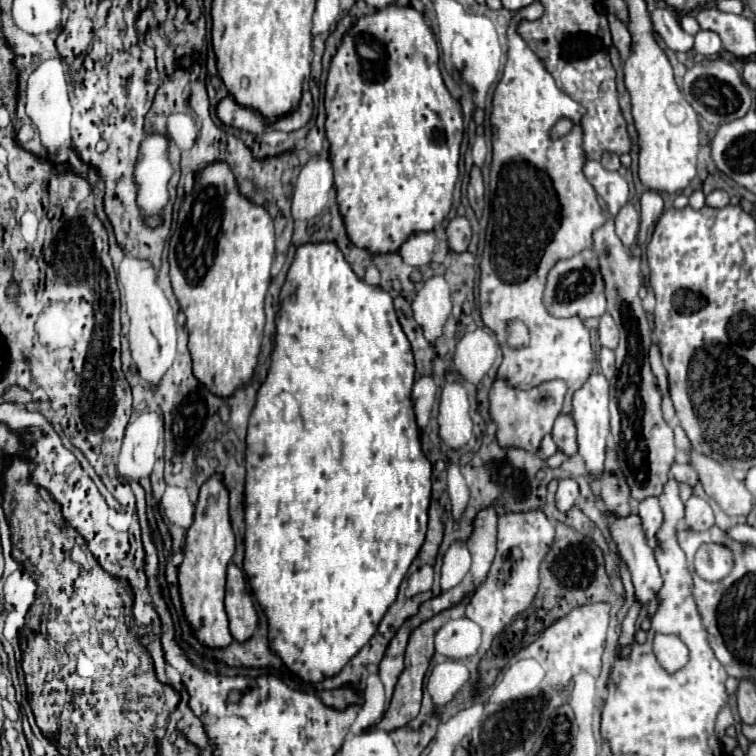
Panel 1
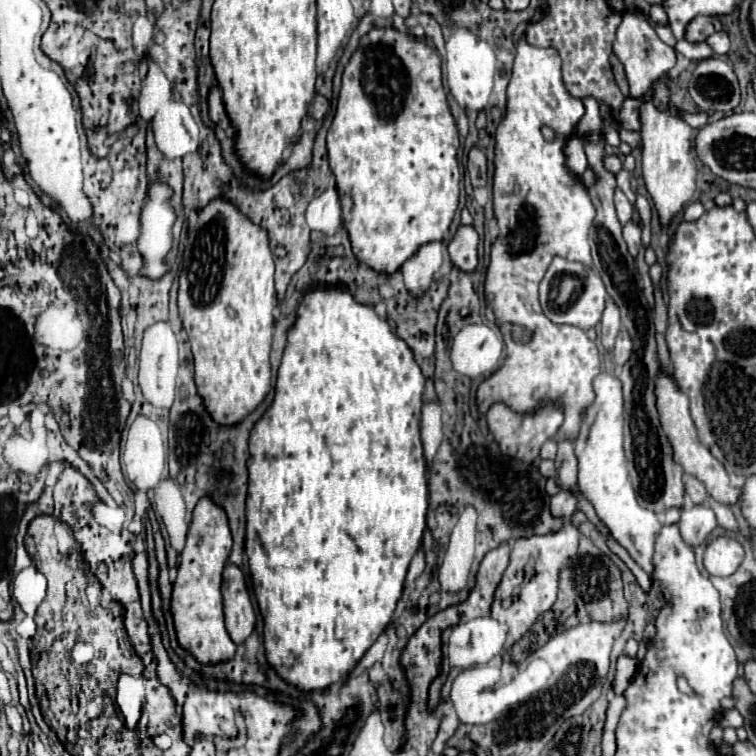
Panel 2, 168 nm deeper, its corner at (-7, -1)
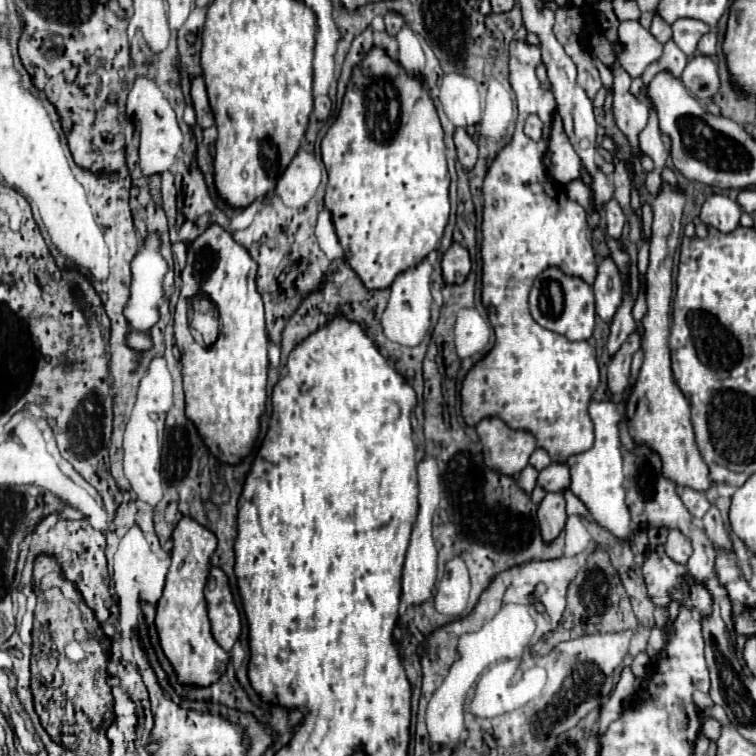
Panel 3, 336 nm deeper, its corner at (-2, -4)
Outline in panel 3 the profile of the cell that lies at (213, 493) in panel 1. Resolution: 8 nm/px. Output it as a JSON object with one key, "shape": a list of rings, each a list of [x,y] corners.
{"shape":[[[184,516],[178,522],[172,538],[174,538],[172,564],[166,576],[164,594],[158,600],[156,608],[156,628],[160,644],[182,684],[210,686],[210,682],[216,682],[222,676],[230,660],[230,654],[222,650],[212,636],[206,598],[204,598],[206,578],[210,572],[210,558],[216,552],[218,540],[214,532],[210,532],[190,516]]]}

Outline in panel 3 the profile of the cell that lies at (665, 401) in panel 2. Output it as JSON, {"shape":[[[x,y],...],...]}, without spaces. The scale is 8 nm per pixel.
{"shape":[[[662,180],[660,192],[650,202],[652,212],[654,212],[654,224],[652,224],[652,240],[650,240],[650,266],[646,272],[648,314],[642,320],[644,330],[646,330],[642,338],[644,364],[642,364],[642,372],[636,378],[636,384],[632,386],[632,394],[626,402],[626,418],[630,422],[628,426],[630,426],[630,434],[634,442],[646,442],[650,448],[654,448],[660,454],[662,474],[666,474],[666,478],[670,478],[676,484],[706,492],[712,486],[710,470],[696,448],[694,432],[690,424],[690,406],[674,380],[672,362],[670,362],[670,346],[668,346],[672,260],[674,260],[674,252],[680,240],[680,230],[682,230],[680,220],[682,220],[684,204],[686,204],[686,194],[682,186],[676,188],[668,184],[666,180]]]}

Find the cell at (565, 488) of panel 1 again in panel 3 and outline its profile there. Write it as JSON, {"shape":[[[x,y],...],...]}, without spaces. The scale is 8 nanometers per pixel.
{"shape":[[[546,494],[544,500],[538,506],[538,522],[542,536],[546,540],[554,540],[566,522],[566,508],[564,508],[564,496],[562,494]]]}

